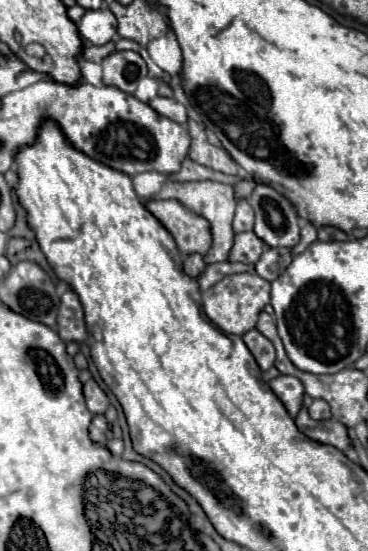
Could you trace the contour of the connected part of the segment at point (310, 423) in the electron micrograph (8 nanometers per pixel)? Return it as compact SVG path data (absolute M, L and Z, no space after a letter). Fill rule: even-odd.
M306 406L300 408L294 422L296 422L296 426L298 426L298 430L302 434L306 434L308 438L312 438L312 440L316 440L320 444L332 444L332 446L336 446L340 450L350 446L344 424L340 424L336 420L320 420L320 422L312 420L308 416L308 412L306 412Z

